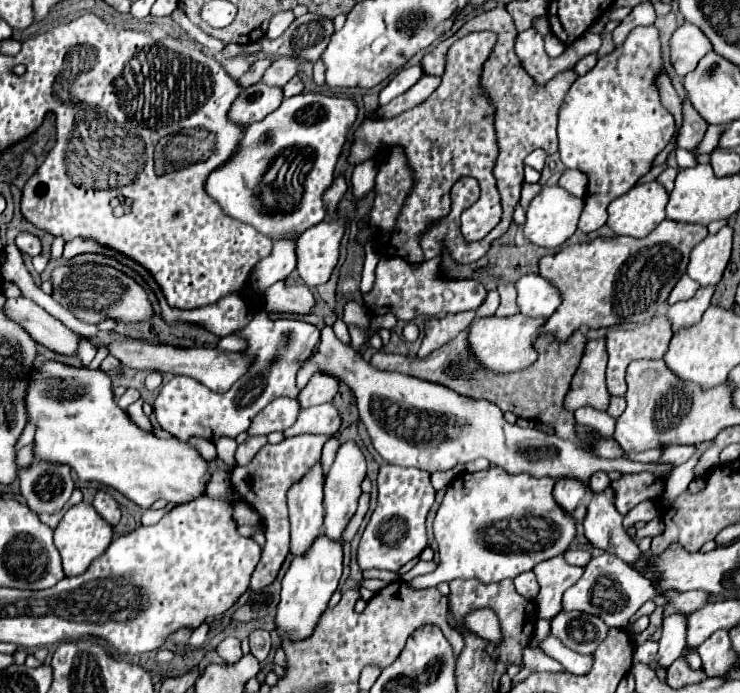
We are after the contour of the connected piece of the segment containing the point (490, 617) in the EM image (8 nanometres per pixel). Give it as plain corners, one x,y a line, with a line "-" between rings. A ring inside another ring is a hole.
478,609
466,617
466,627
484,639
500,641
500,625
492,609

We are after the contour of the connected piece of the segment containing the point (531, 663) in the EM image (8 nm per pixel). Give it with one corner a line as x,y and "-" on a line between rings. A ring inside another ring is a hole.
527,647
523,653
523,663
534,671
565,671
558,661
546,655
540,647

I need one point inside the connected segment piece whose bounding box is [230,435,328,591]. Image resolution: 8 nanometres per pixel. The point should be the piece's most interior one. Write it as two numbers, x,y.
263,483

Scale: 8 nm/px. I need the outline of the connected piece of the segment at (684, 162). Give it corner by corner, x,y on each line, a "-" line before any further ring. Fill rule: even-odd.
676,149
676,159
678,159
678,165
680,167
694,167
698,161
696,161
696,155
686,151
686,149

